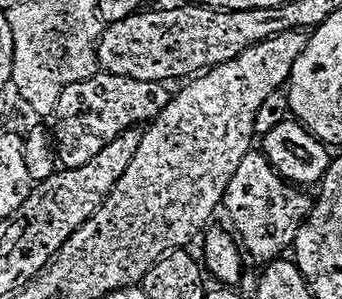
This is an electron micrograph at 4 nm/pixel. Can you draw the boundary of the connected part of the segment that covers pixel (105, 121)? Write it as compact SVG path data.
M99 70L95 75L73 82L61 90L53 113L54 145L58 163L76 168L89 162L120 132L146 125L159 116L171 101L173 92L164 81L129 78Z

